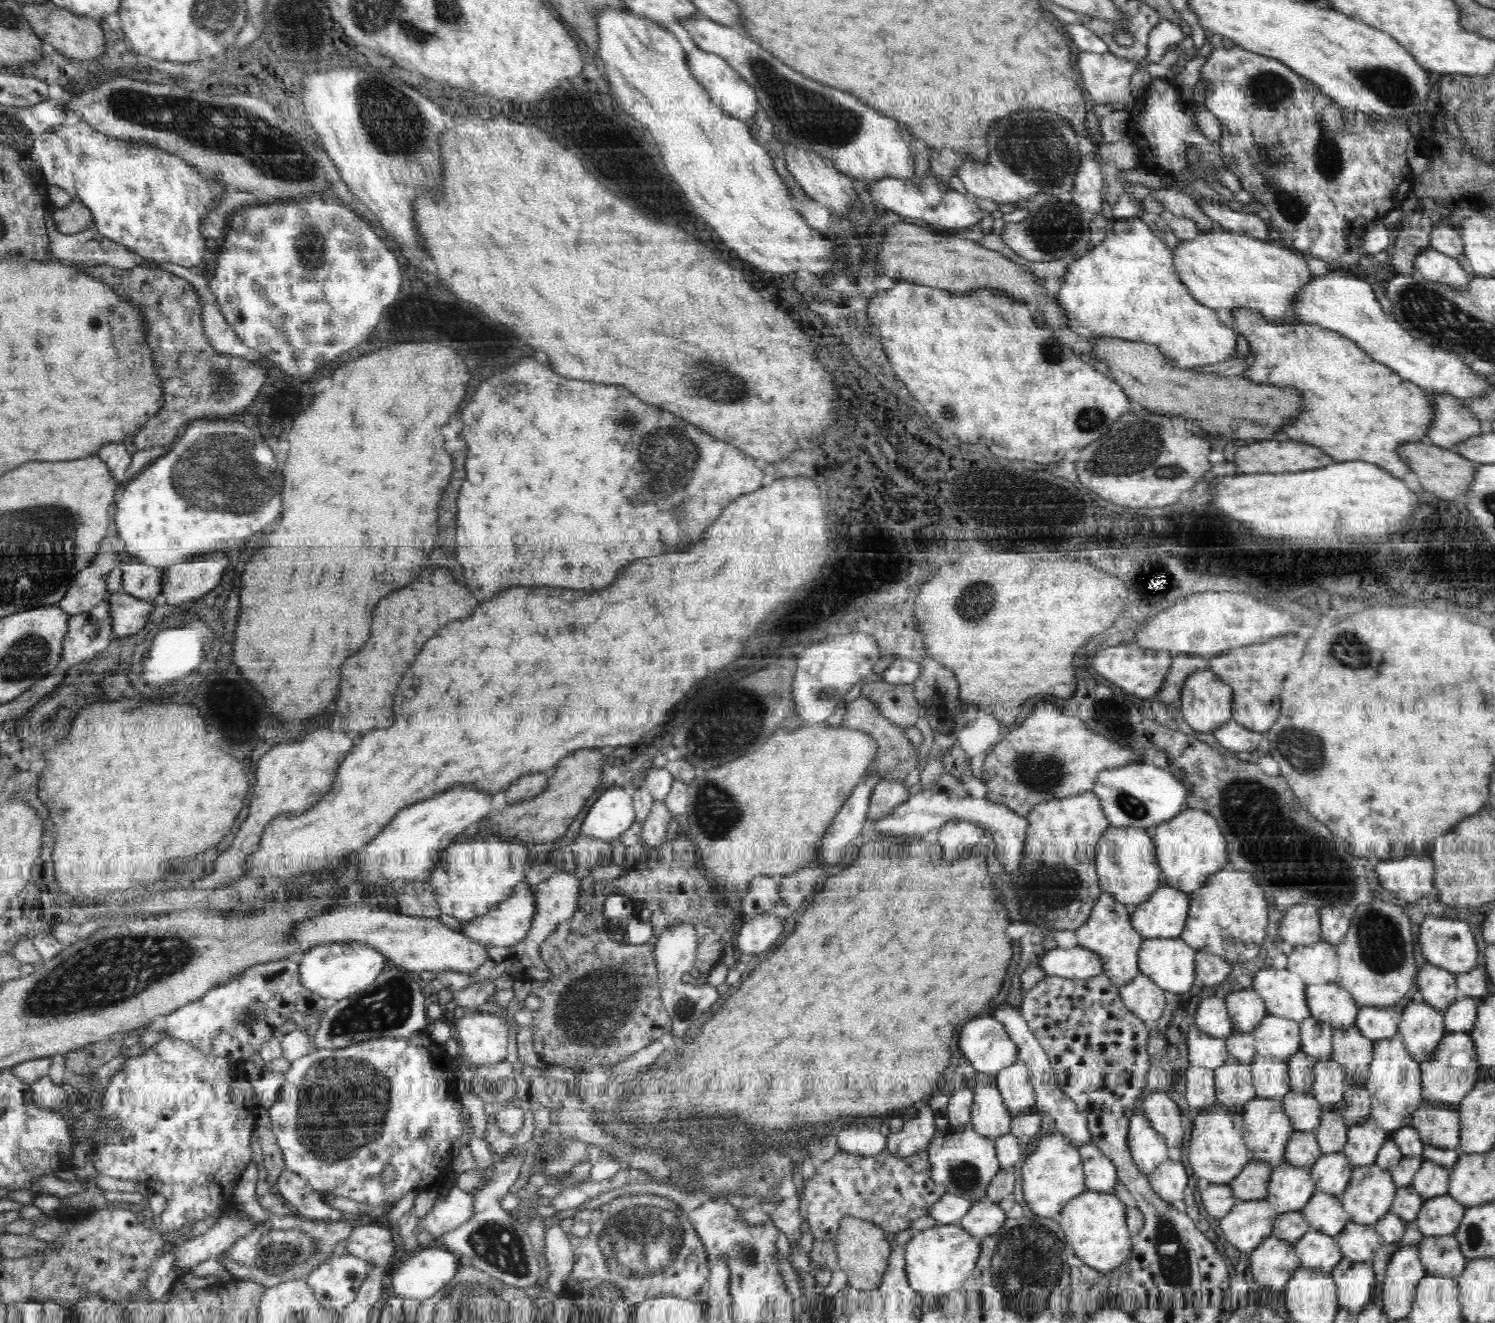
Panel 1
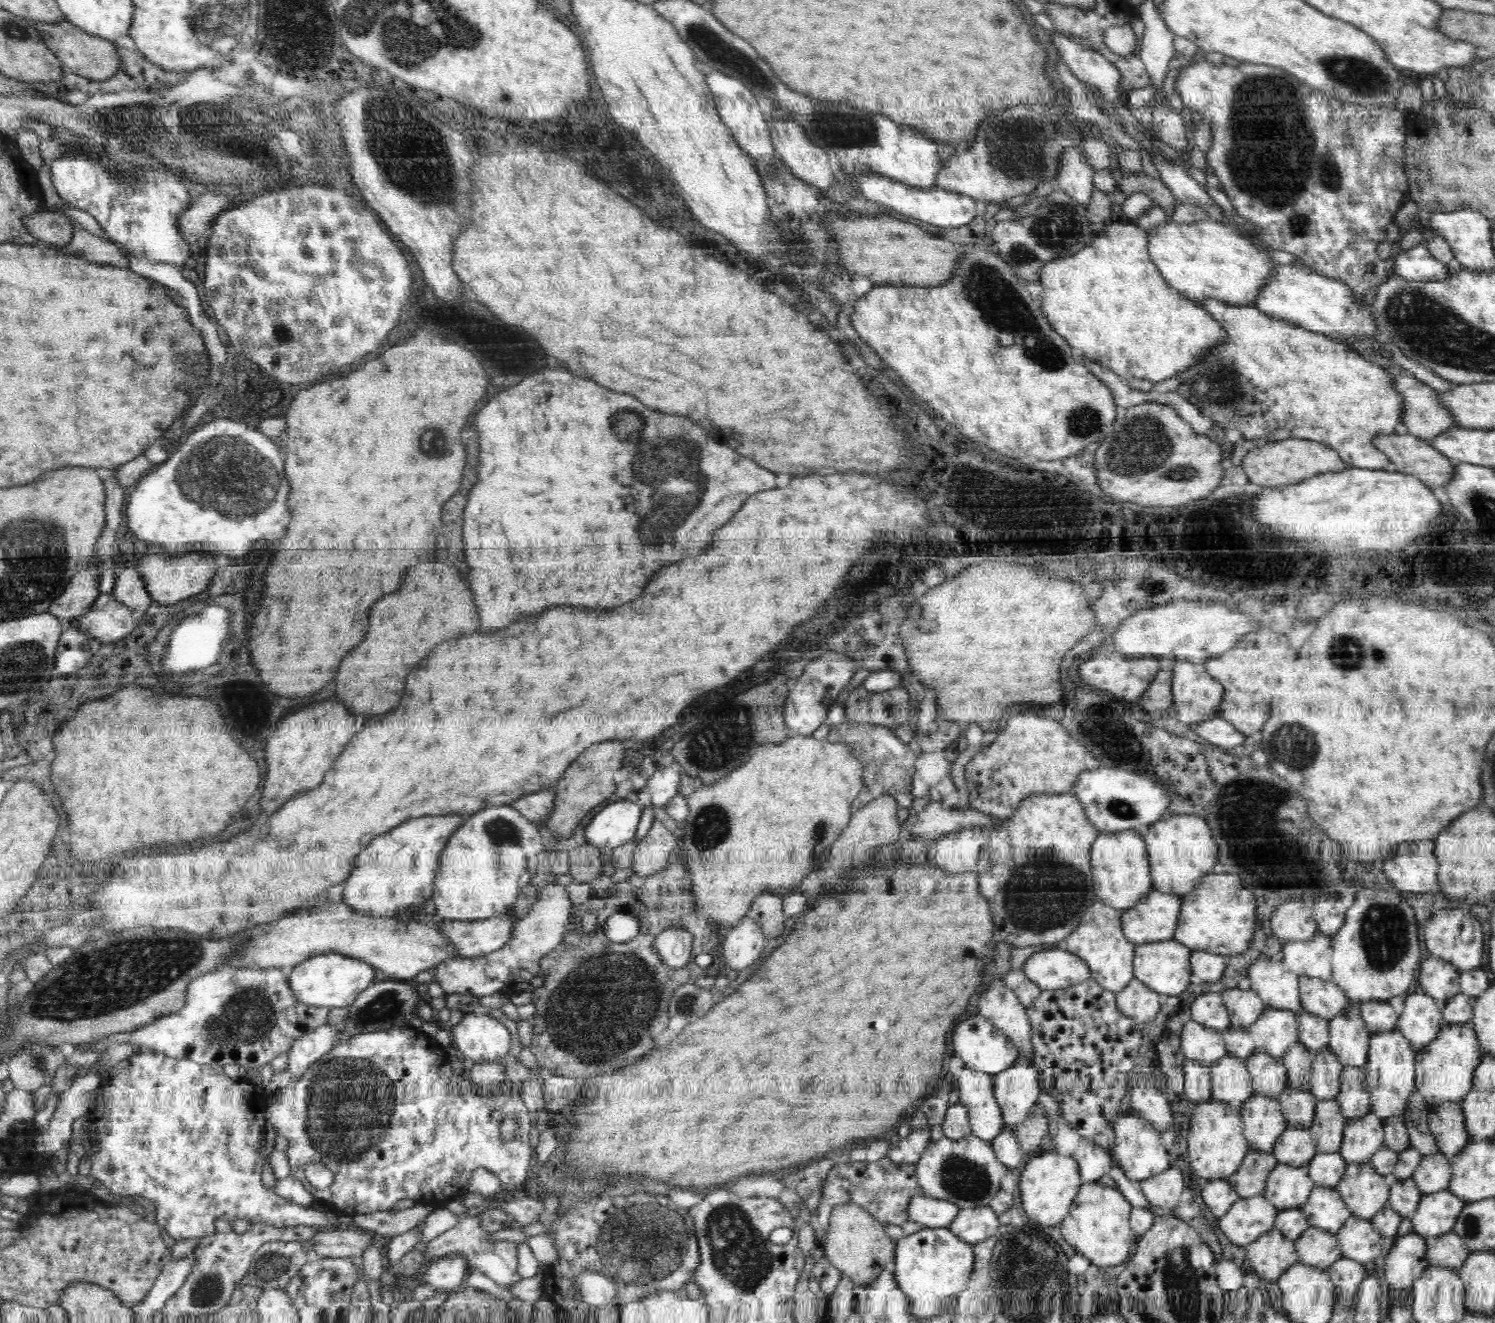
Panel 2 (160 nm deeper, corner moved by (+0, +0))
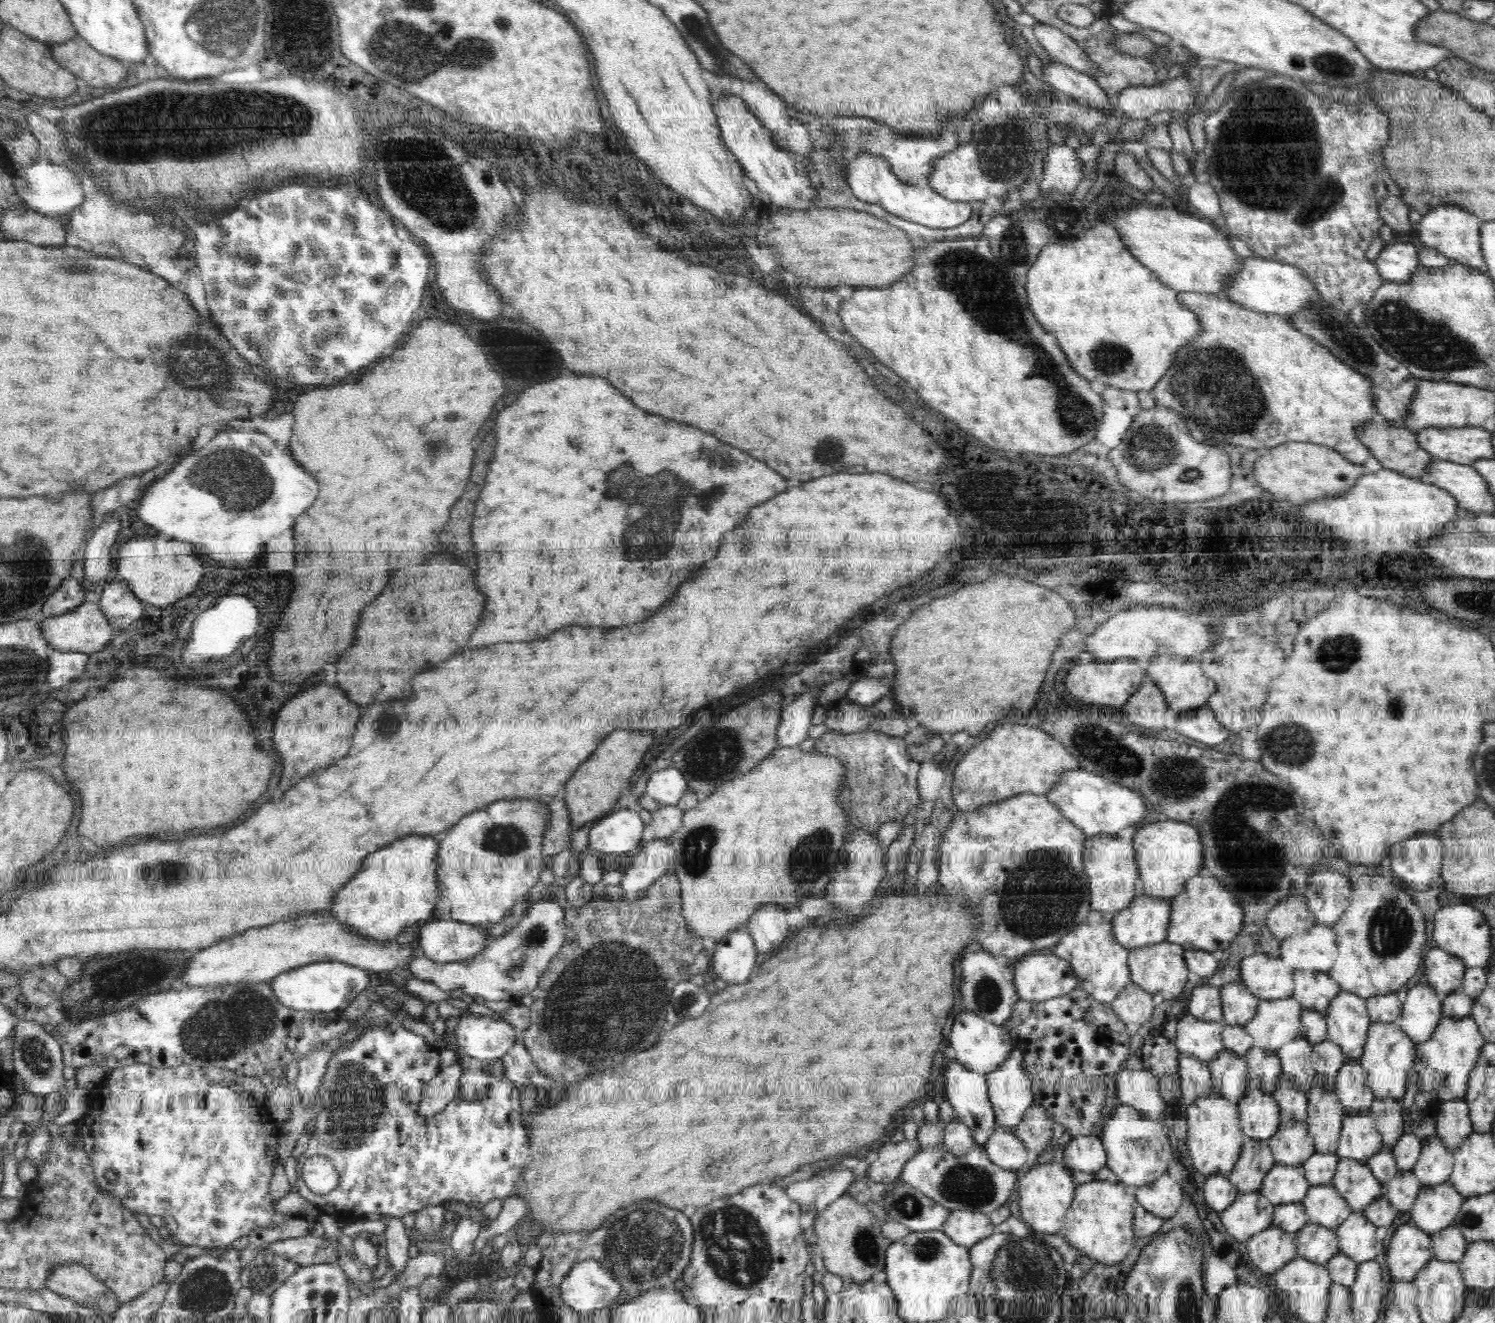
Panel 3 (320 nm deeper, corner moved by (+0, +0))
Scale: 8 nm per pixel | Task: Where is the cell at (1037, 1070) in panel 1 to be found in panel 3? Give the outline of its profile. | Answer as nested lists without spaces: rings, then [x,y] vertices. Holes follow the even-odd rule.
[[[986,951],[968,952],[960,960],[960,996],[964,1000],[964,1010],[976,1013],[988,1022],[1003,1026],[1010,1020],[1014,1005],[1019,1000],[1014,984],[1012,963],[995,957]]]

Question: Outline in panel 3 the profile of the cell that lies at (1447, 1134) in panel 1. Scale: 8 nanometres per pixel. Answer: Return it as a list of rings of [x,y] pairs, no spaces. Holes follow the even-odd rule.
[[[1464,1099],[1446,1101],[1432,1116],[1436,1123],[1436,1135],[1450,1150],[1458,1148],[1474,1133],[1469,1118],[1469,1107]]]

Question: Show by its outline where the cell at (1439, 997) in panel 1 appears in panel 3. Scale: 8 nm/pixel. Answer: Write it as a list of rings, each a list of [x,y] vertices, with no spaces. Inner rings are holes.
[[[1434,947],[1425,955],[1424,964],[1427,983],[1440,998],[1462,989],[1467,968],[1456,955],[1440,947]]]

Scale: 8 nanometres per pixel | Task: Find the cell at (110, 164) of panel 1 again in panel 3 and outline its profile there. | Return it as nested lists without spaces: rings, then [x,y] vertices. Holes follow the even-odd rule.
[[[43,155],[31,165],[17,169],[13,176],[13,184],[16,184],[21,208],[25,207],[55,220],[60,220],[60,216],[64,216],[82,204],[85,199],[83,182],[81,176],[73,172],[73,169],[54,164]]]

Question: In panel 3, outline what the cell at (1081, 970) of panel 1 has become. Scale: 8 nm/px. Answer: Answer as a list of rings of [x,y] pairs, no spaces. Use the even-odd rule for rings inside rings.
[[[1050,950],[1028,953],[1012,965],[1015,989],[1022,1000],[1044,1002],[1077,988],[1076,972]]]

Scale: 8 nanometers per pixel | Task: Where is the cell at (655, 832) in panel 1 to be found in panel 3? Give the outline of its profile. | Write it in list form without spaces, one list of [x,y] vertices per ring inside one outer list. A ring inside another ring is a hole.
[[[654,840],[643,843],[639,853],[631,858],[631,865],[619,882],[621,898],[638,900],[646,888],[664,876],[673,866],[673,847],[669,840]]]

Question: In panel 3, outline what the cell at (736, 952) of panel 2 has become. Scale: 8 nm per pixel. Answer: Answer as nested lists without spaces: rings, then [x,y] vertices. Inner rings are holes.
[[[747,927],[732,930],[713,945],[715,951],[711,958],[711,965],[718,979],[725,980],[730,985],[738,984],[738,982],[746,982],[753,975],[752,972],[756,971],[754,963],[759,952],[754,946],[753,938]]]

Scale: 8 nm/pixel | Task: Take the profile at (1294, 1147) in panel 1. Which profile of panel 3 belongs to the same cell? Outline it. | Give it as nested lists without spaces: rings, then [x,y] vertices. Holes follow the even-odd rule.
[[[1282,1121],[1268,1143],[1275,1161],[1282,1165],[1300,1166],[1316,1153],[1313,1136],[1304,1121]]]

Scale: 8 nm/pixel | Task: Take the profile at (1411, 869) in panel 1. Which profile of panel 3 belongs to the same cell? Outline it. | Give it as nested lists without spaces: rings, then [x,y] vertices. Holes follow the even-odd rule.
[[[1436,834],[1414,836],[1392,848],[1392,874],[1414,890],[1428,890],[1434,876],[1440,874],[1440,862],[1442,842]]]

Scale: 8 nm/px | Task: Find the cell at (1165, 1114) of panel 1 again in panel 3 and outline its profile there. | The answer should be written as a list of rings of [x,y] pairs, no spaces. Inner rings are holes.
[[[1122,1070],[1116,1080],[1116,1100],[1156,1121],[1165,1120],[1166,1102],[1160,1097],[1156,1078],[1146,1070]]]

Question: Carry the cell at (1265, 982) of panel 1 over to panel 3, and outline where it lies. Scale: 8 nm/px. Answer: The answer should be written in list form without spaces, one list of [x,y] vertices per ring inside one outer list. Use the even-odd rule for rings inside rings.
[[[1256,953],[1239,964],[1242,984],[1260,1000],[1282,1000],[1293,996],[1293,968],[1279,956]]]

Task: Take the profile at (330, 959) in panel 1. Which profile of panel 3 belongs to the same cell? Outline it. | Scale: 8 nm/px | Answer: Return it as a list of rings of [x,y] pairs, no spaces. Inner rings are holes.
[[[314,961],[275,976],[268,983],[274,996],[286,1008],[330,1012],[345,1009],[362,992],[370,988],[369,971],[345,961]]]

